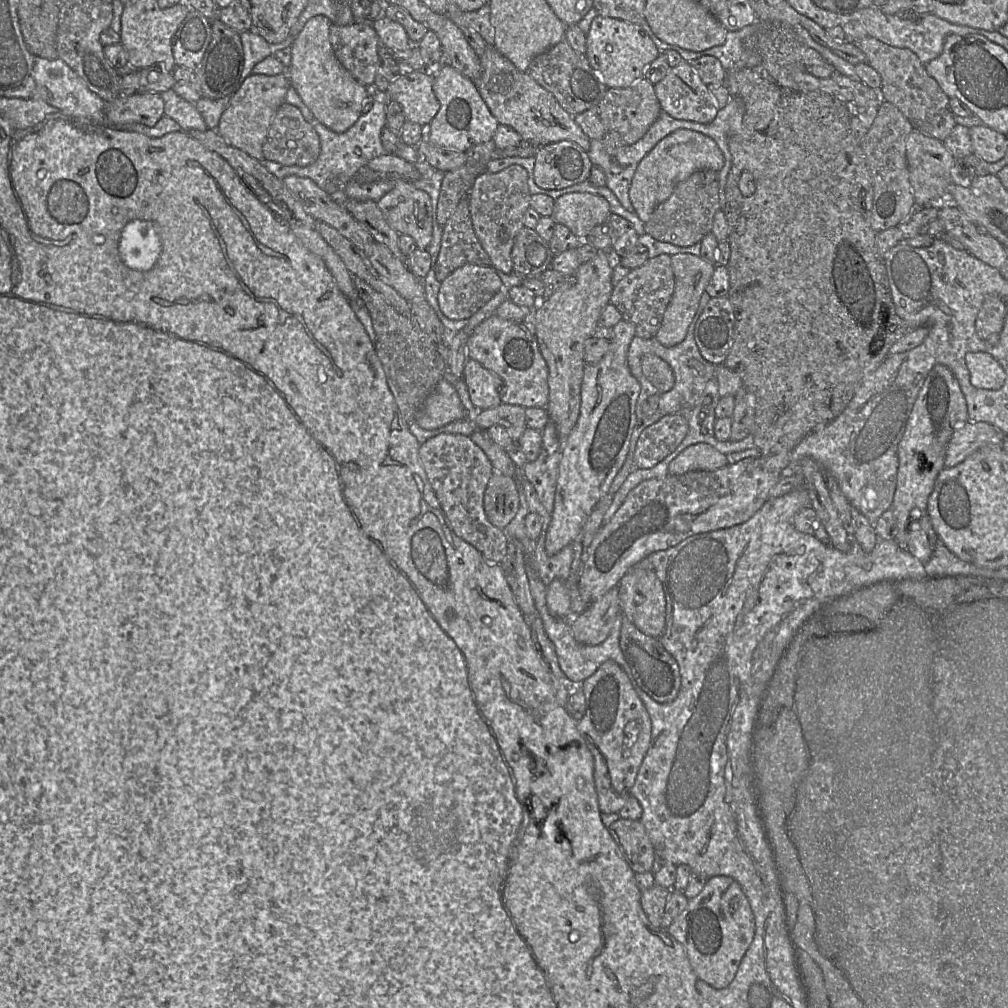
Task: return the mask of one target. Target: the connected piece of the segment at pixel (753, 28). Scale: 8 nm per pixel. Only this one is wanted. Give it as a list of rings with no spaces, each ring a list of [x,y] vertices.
[[[644,19],[642,23],[644,24],[641,25],[642,28],[647,32],[660,51],[674,50],[678,52],[686,62],[691,62],[702,56],[714,56],[721,62],[727,72],[754,68],[759,66],[762,62],[762,57],[757,51],[757,22],[737,31],[729,31],[723,45],[712,47],[701,52],[693,52],[676,45],[665,43],[653,33],[646,19]]]

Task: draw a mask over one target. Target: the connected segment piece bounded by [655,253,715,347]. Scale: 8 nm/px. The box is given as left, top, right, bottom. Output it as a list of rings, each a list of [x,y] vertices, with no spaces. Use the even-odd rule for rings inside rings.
[[[678,253],[672,256],[672,268],[675,276],[675,289],[655,337],[665,347],[675,346],[685,339],[698,310],[700,299],[712,278],[715,265],[695,254]]]

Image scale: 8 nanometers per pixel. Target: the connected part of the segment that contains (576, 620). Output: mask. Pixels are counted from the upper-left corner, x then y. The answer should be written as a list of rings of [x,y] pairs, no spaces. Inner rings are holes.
[[[616,586],[591,602],[585,611],[571,616],[574,638],[587,645],[602,643],[610,634],[621,611],[619,588]]]

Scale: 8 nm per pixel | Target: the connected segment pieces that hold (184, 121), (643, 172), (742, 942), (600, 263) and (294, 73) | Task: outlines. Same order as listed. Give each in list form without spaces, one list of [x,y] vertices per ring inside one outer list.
[[[173,88],[161,93],[161,96],[164,100],[164,115],[175,120],[182,131],[208,129],[195,104],[178,96]]]
[[[688,129],[672,132],[660,140],[640,161],[634,173],[629,197],[635,213],[644,223],[648,222],[655,208],[670,197],[680,182],[700,170],[719,171],[724,163],[724,155],[719,146],[707,135]]]
[[[716,875],[708,878],[702,891],[689,899],[686,908],[666,928],[684,948],[697,979],[716,989],[726,988],[755,934],[755,919],[747,896],[733,878]]]
[[[599,251],[593,259],[581,263],[572,276],[550,297],[539,299],[534,312],[536,337],[539,349],[548,367],[549,396],[546,410],[553,422],[561,443],[574,428],[581,406],[581,385],[586,365],[586,341],[594,336],[600,315],[610,303],[613,291],[612,274],[617,254]]]
[[[324,15],[314,16],[306,22],[290,46],[291,63],[287,75],[290,84],[314,118],[328,129],[343,133],[363,113],[364,102],[371,88],[354,78],[335,56],[329,40],[331,25],[332,22]]]

